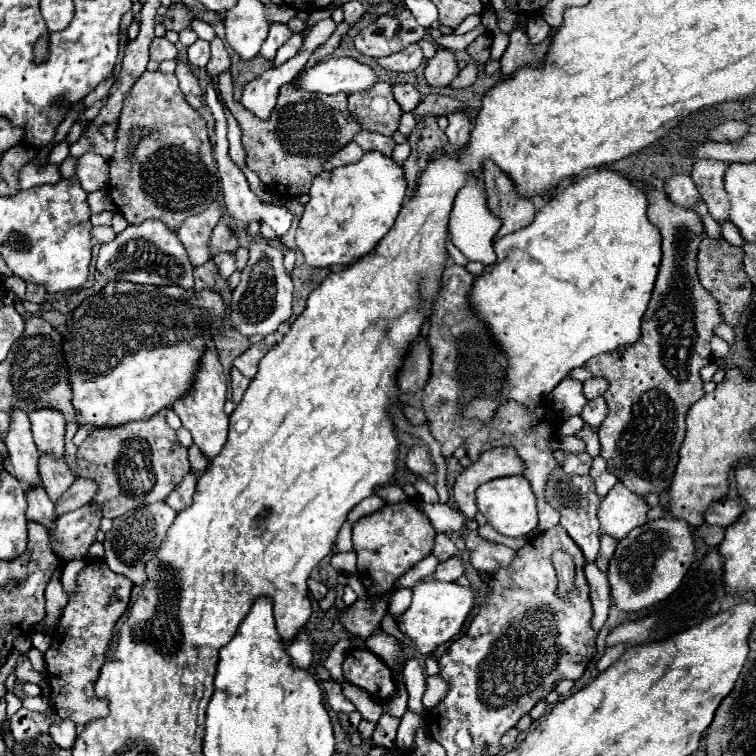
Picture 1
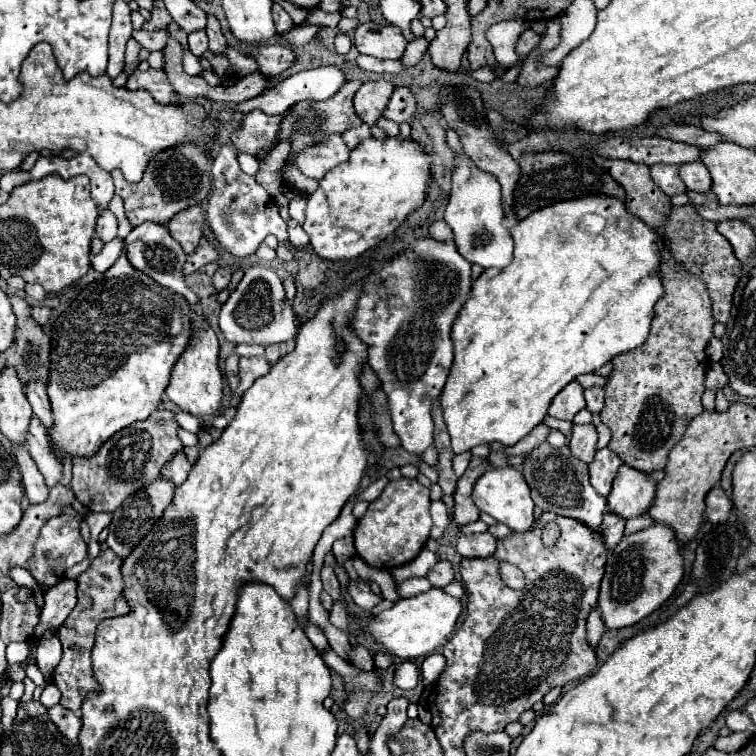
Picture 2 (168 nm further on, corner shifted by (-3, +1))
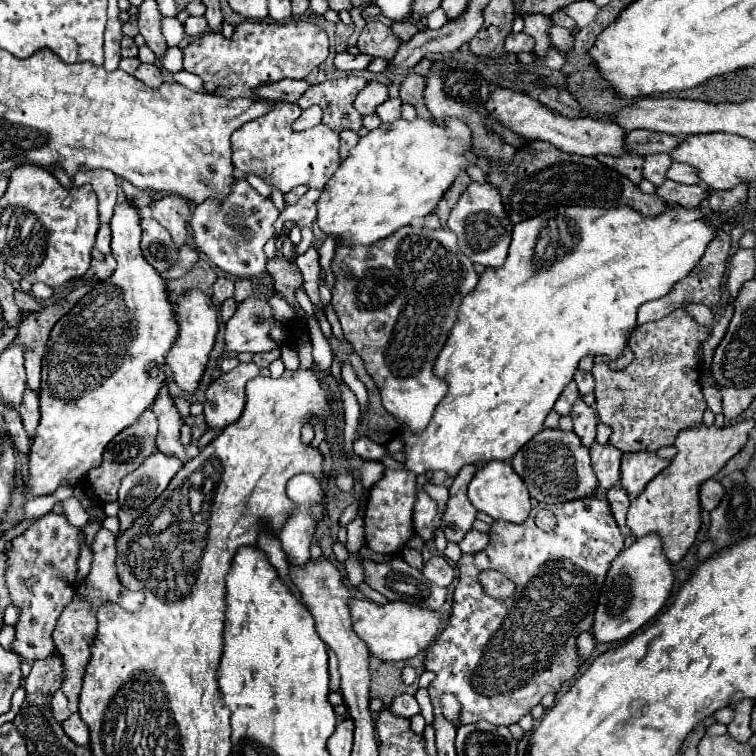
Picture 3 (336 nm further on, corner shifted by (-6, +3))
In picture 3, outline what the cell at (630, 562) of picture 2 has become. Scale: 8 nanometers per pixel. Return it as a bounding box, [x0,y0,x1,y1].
[590,534,672,644]

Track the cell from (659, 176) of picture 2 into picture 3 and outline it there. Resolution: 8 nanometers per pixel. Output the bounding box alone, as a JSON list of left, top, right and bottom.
[642,154,672,186]

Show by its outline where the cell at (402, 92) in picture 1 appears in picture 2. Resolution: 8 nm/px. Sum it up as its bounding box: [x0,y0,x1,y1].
[383,86,417,124]

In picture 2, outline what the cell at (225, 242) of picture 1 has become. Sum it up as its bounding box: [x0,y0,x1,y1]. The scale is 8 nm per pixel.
[183,238,221,274]

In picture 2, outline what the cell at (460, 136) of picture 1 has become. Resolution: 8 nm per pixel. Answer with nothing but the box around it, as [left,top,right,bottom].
[445,154,513,268]

